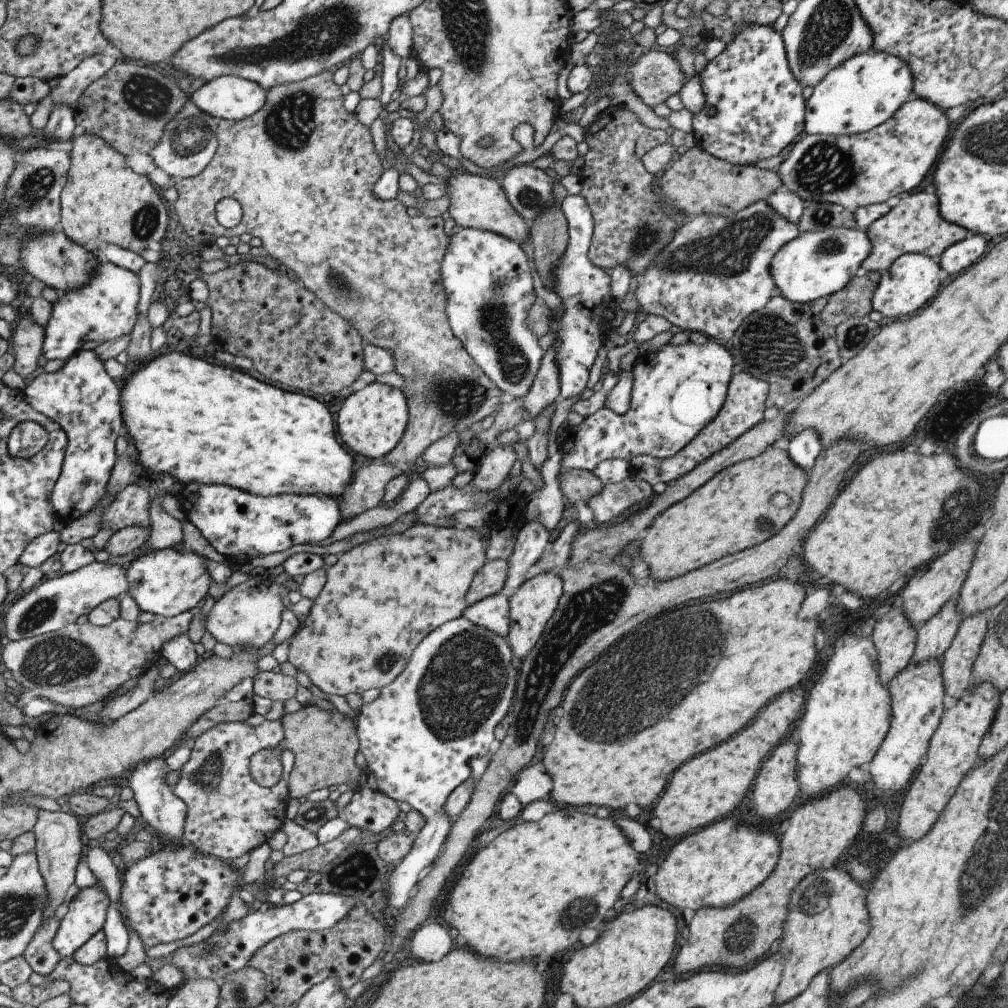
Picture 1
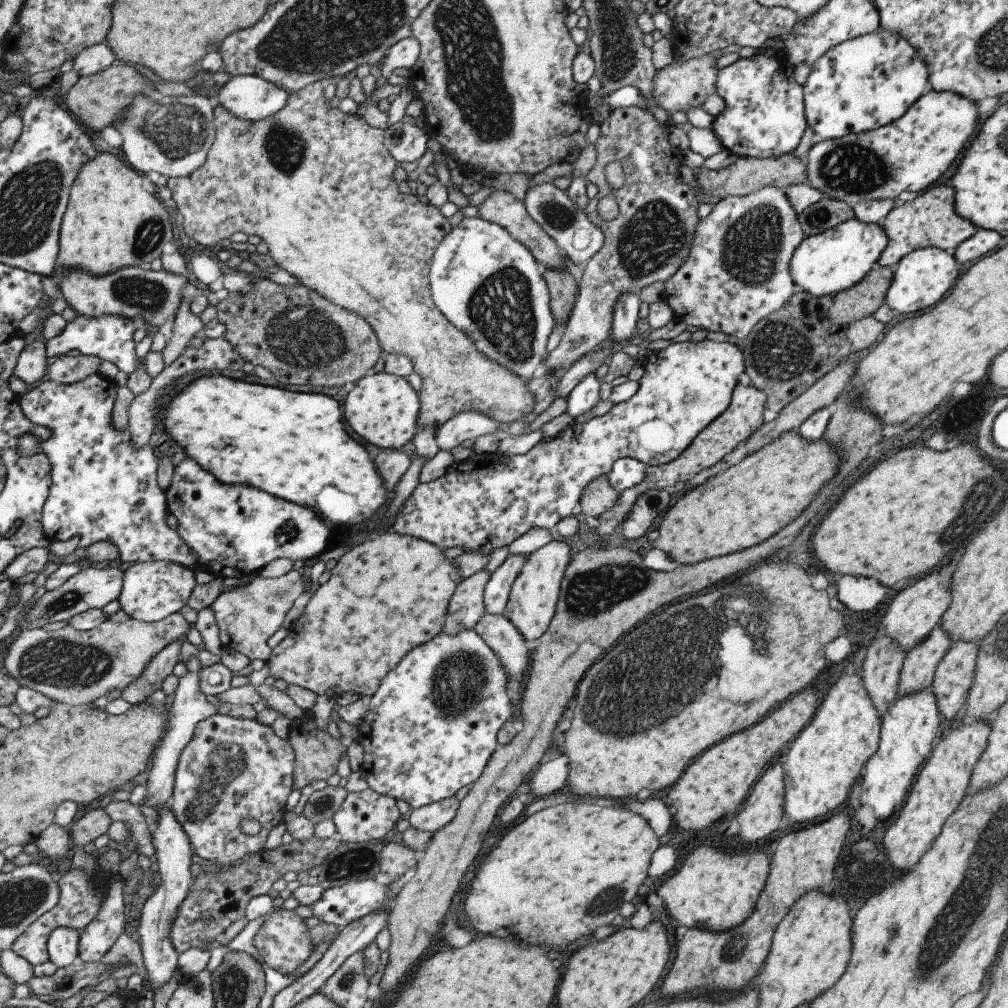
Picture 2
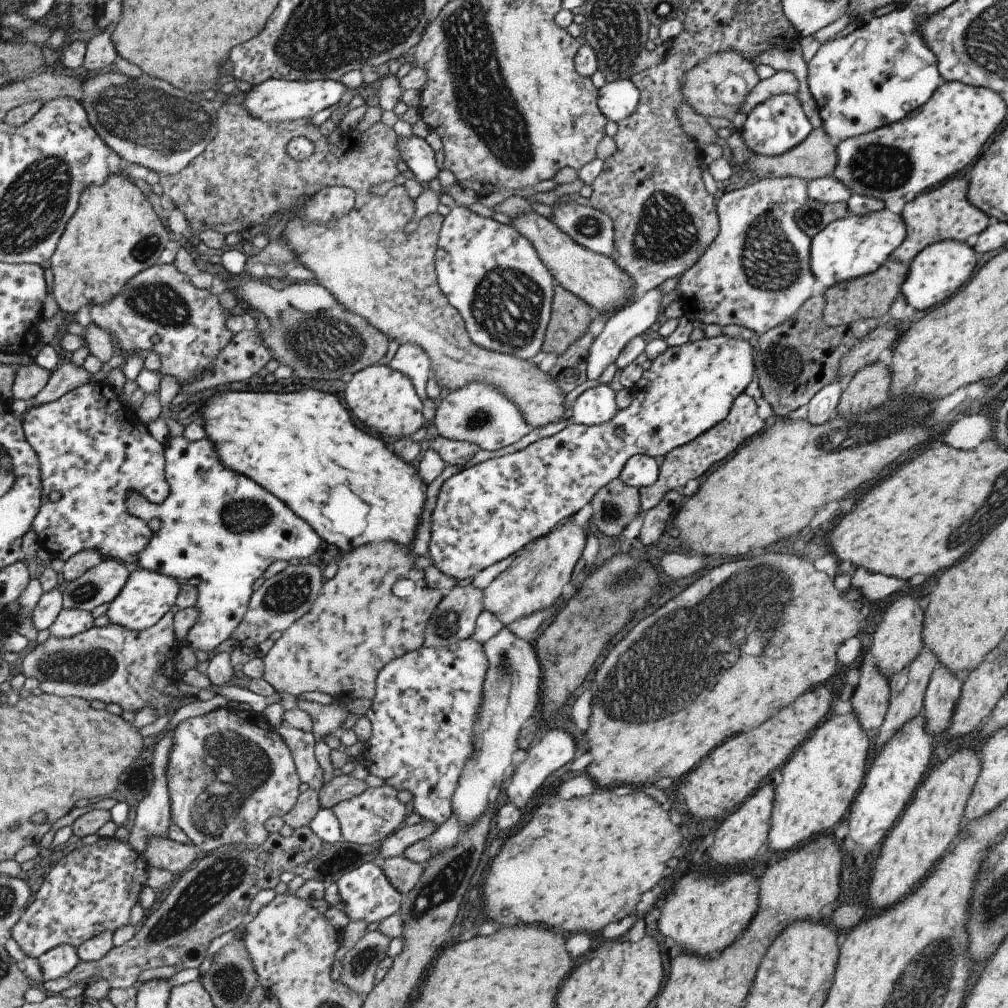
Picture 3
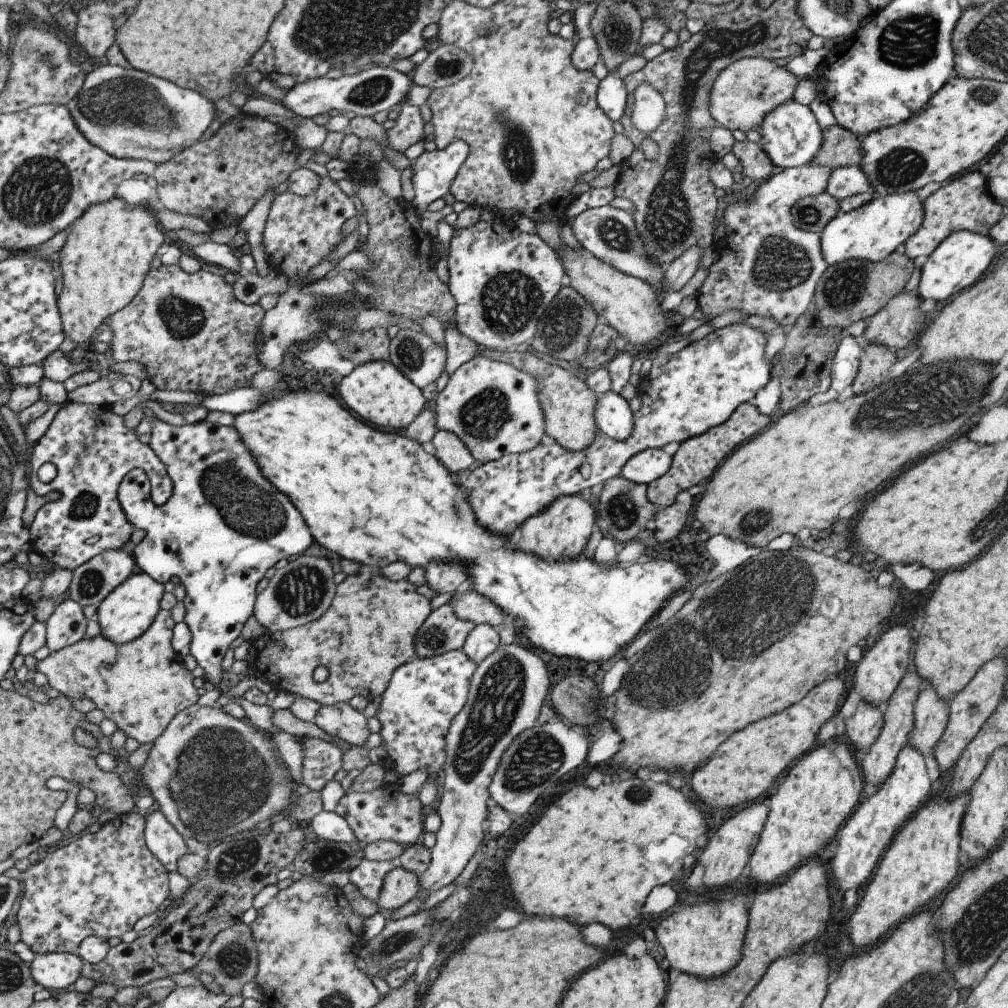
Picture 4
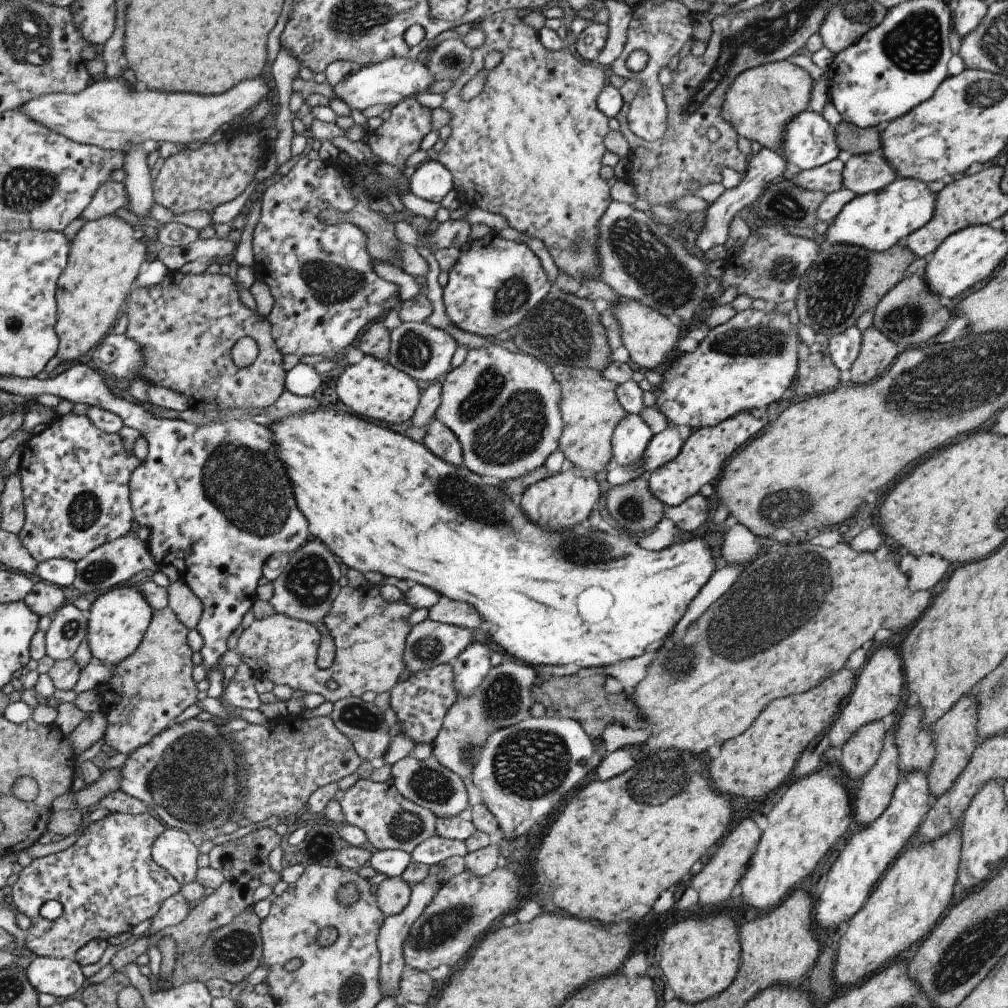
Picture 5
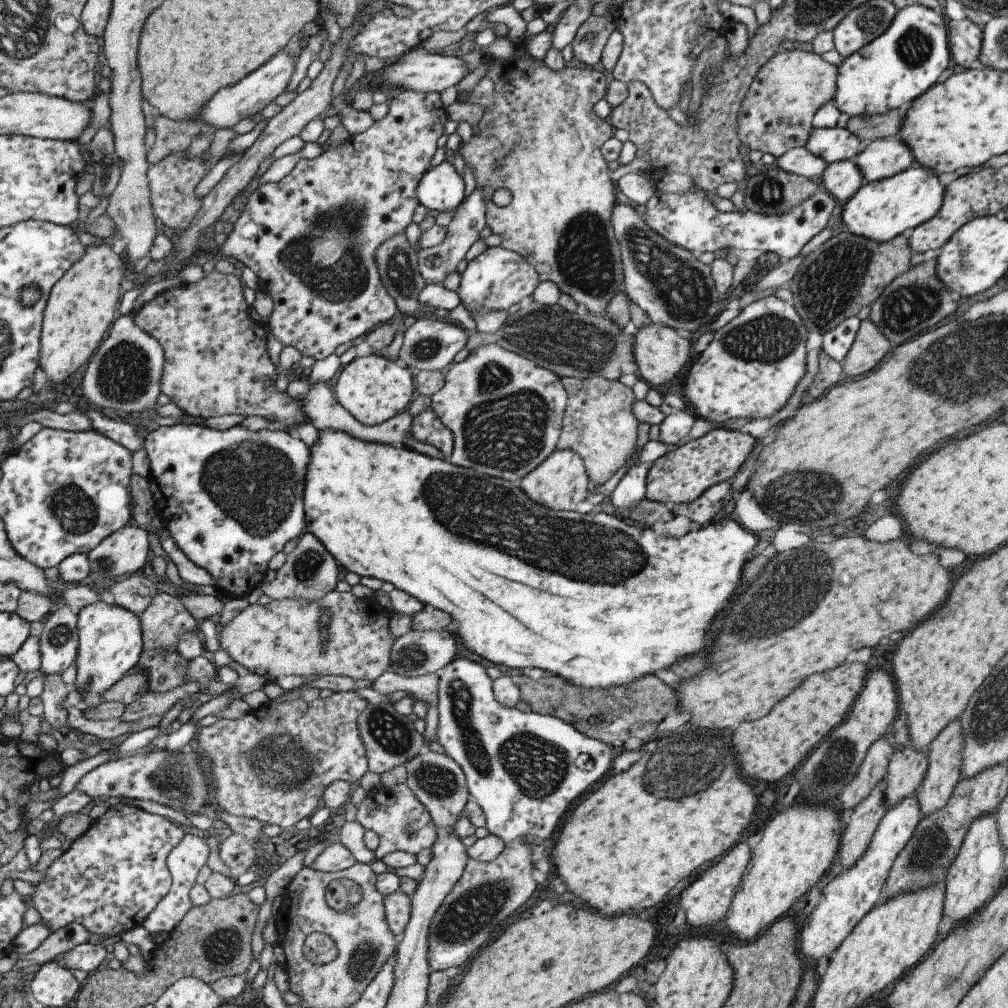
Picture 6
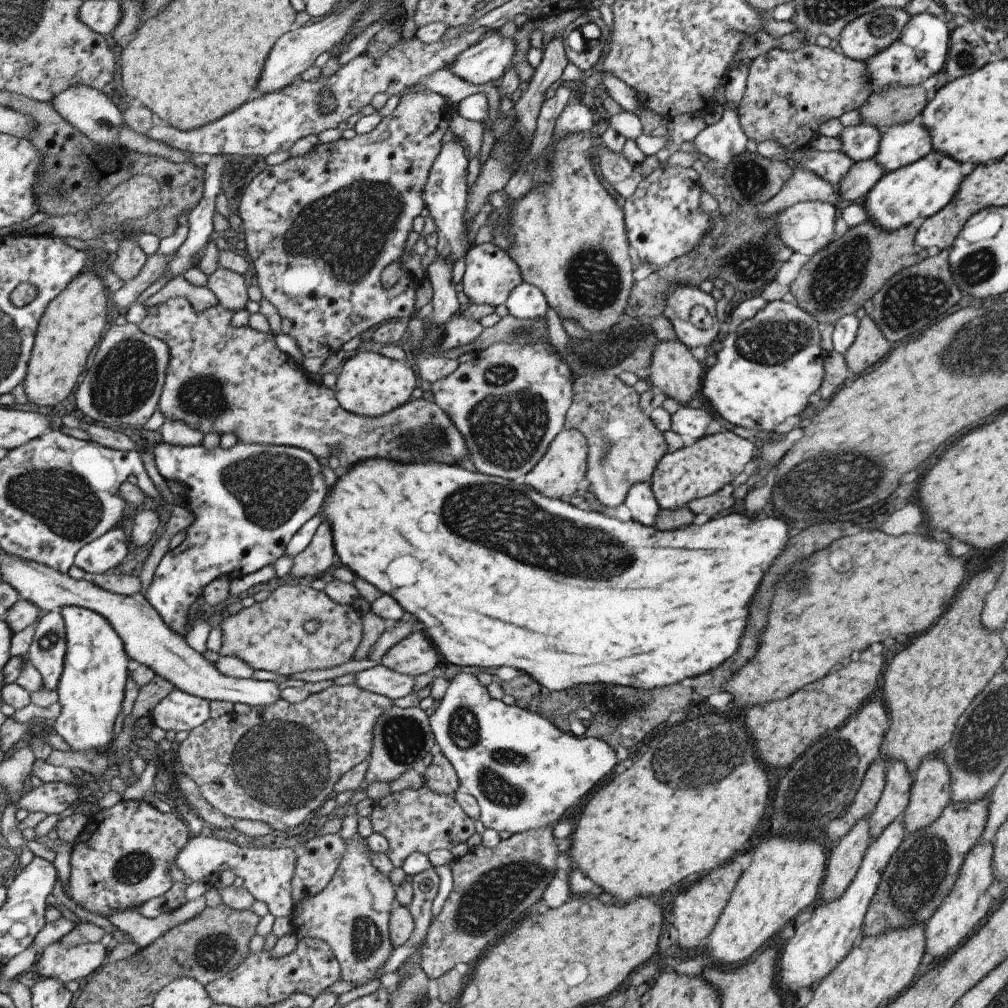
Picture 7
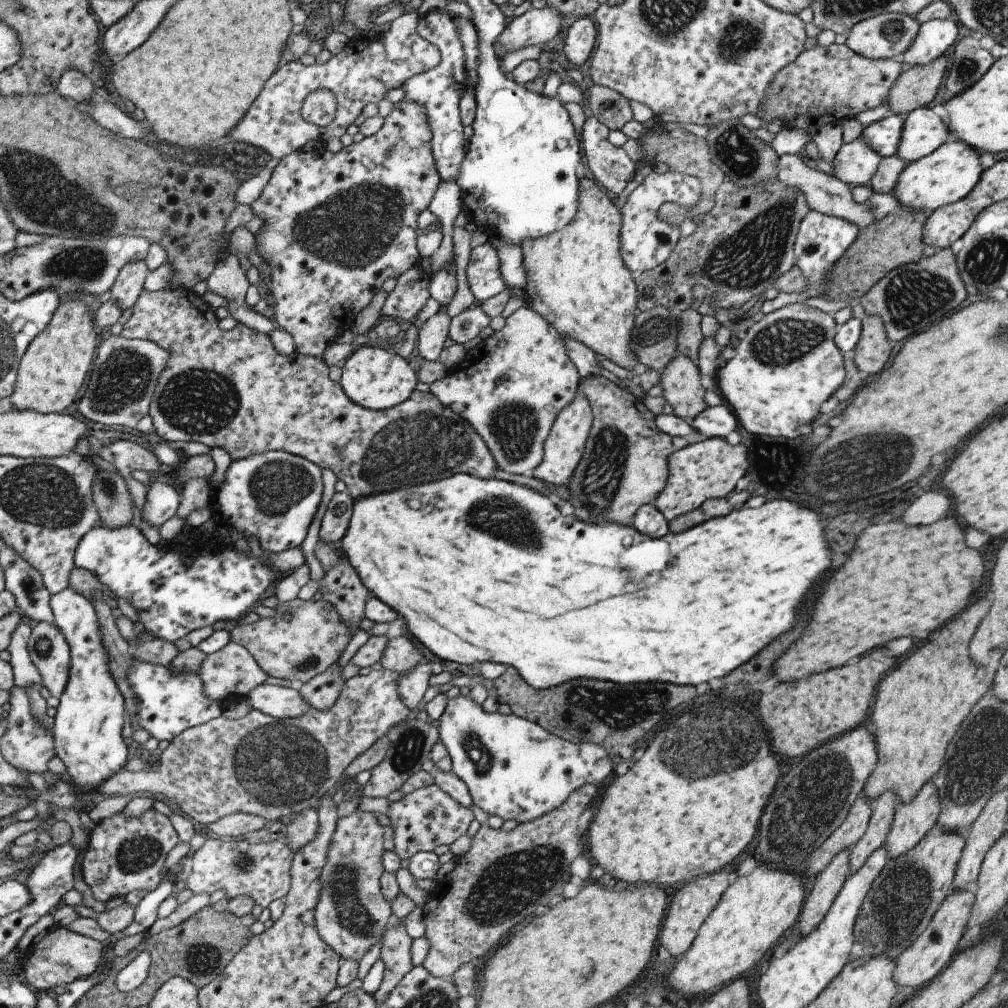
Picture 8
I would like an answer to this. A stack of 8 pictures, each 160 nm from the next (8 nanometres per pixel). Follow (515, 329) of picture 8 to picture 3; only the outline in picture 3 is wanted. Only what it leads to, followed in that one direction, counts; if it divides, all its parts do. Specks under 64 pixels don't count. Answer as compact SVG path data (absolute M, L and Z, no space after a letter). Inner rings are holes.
M482 379L472 380L456 391L448 393L434 413L435 434L454 441L467 441L480 446L483 450L499 450L532 430L524 421L518 407L490 383Z

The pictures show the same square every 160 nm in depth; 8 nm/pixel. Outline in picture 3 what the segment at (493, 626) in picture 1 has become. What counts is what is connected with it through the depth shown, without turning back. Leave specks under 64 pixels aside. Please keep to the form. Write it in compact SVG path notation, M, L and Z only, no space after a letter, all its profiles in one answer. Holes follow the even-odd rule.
M501 627L482 644L488 665L483 677L482 698L472 728L472 755L461 769L450 808L455 810L460 829L474 825L492 800L494 791L503 784L503 772L517 749L516 738L521 725L531 717L540 702L541 671L532 642Z

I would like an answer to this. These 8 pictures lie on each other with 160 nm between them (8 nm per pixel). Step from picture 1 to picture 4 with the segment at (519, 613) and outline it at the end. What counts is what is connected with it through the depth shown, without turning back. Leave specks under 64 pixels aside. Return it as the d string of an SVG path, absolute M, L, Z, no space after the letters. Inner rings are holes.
M563 494L557 496L545 510L523 520L519 528L511 532L511 539L519 552L535 554L539 558L549 558L551 562L559 558L575 558L582 552L589 534L595 529L596 510L589 500L583 500L581 494ZM458 588L448 603L459 620L467 620L471 624L495 625L507 618L499 608L495 608L487 598L481 598L477 592L460 591Z

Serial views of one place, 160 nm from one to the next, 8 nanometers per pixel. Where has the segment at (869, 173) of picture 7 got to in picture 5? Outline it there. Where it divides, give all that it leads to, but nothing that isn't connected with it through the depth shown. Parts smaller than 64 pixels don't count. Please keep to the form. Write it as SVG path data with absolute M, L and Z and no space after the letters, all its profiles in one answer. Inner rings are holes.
M834 159L813 169L792 170L786 176L793 186L797 186L801 190L820 191L827 195L842 188L843 168L843 162Z

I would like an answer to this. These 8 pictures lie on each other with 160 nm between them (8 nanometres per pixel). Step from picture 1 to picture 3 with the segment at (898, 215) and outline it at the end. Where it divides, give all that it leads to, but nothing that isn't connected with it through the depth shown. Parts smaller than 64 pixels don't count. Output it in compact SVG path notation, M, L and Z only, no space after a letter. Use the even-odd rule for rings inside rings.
M951 178L934 188L924 191L921 196L904 204L900 214L904 224L903 242L888 256L889 259L903 263L908 262L927 245L939 241L956 241L967 243L974 239L988 225L989 218L977 207L967 202L968 180Z

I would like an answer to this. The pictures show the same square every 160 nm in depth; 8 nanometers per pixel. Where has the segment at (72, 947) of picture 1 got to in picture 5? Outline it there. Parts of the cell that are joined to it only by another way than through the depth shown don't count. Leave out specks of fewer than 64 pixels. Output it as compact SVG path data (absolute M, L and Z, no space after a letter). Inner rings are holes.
M36 955L27 968L27 974L38 993L67 1000L85 984L81 968L74 959Z

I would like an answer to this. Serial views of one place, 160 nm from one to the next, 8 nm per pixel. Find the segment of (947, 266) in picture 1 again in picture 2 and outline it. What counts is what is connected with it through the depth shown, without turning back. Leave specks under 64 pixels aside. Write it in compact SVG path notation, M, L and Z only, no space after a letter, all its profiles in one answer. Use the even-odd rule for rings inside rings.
M976 229L976 231L966 238L961 244L958 244L953 252L950 252L959 264L973 262L981 258L987 252L993 252L999 244L999 234L987 229Z

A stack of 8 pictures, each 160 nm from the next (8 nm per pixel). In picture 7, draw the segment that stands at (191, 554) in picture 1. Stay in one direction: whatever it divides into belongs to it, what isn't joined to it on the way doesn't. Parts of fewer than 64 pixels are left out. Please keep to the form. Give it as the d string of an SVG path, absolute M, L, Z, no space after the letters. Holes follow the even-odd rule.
M65 607L61 614L68 632L68 653L57 688L62 710L52 723L53 730L70 744L72 750L93 748L102 752L115 739L115 720L121 714L133 660L127 652L126 642L110 619L83 607Z

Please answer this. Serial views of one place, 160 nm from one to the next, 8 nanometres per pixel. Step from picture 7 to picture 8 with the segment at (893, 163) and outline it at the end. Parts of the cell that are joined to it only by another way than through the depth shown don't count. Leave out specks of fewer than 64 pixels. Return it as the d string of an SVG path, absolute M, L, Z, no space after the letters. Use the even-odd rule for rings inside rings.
M929 108L914 109L903 120L894 156L907 163L917 161L934 152L941 144L950 141L951 136L945 122Z

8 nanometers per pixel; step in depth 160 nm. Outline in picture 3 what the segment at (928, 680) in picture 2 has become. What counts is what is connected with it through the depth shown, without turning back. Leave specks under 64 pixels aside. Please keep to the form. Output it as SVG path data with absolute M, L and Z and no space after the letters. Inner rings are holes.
M922 648L917 656L903 669L899 670L898 673L889 676L888 687L890 688L888 707L883 717L881 726L878 728L877 737L871 743L871 756L872 753L876 753L880 746L892 737L892 734L901 726L905 725L910 718L918 715L922 710L922 702L924 697L924 692L933 672L933 669L939 665L936 656L929 650Z

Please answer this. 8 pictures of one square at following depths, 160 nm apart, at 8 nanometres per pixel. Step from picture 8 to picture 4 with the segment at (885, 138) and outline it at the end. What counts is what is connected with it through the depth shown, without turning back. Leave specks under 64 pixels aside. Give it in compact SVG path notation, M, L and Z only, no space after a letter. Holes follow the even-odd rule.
M793 99L782 102L765 114L757 132L760 136L759 146L774 166L782 169L808 164L818 153L822 141L822 130L809 107L796 103Z

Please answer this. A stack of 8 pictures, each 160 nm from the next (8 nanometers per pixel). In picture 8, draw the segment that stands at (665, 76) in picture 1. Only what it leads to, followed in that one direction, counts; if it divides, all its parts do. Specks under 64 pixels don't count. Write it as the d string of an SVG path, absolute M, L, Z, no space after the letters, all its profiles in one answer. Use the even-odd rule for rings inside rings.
M835 43L828 46L816 45L801 52L789 66L783 66L777 74L773 74L773 82L769 82L765 90L765 104L759 106L757 117L767 123L782 120L783 126L805 130L812 136L814 128L823 124L838 124L842 119L852 118L859 112L885 105L889 89L904 70L905 67L899 60L866 58L851 51L846 45Z

